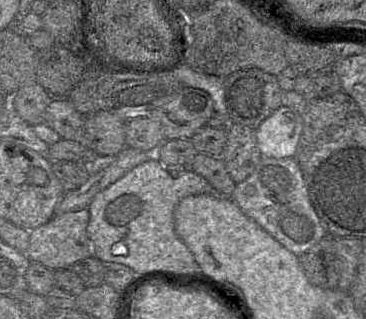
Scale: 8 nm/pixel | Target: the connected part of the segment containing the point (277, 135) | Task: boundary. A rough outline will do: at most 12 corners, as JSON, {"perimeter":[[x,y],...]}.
{"perimeter":[[281,106],[255,130],[262,156],[295,157],[301,114]]}

